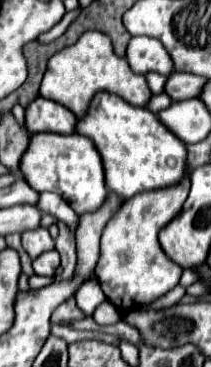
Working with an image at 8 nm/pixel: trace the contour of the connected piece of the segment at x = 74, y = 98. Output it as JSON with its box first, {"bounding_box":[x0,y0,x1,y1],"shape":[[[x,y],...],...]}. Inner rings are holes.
{"bounding_box":[41,31,153,119],"shape":[[[85,31],[85,35],[81,35],[75,45],[67,47],[65,51],[55,53],[49,59],[49,65],[41,83],[41,95],[61,103],[63,107],[69,107],[79,119],[83,119],[89,111],[91,99],[101,91],[115,93],[127,103],[137,105],[137,107],[147,107],[153,97],[151,89],[147,87],[145,77],[135,75],[127,59],[117,57],[113,53],[113,47],[107,35],[99,31]]]}

